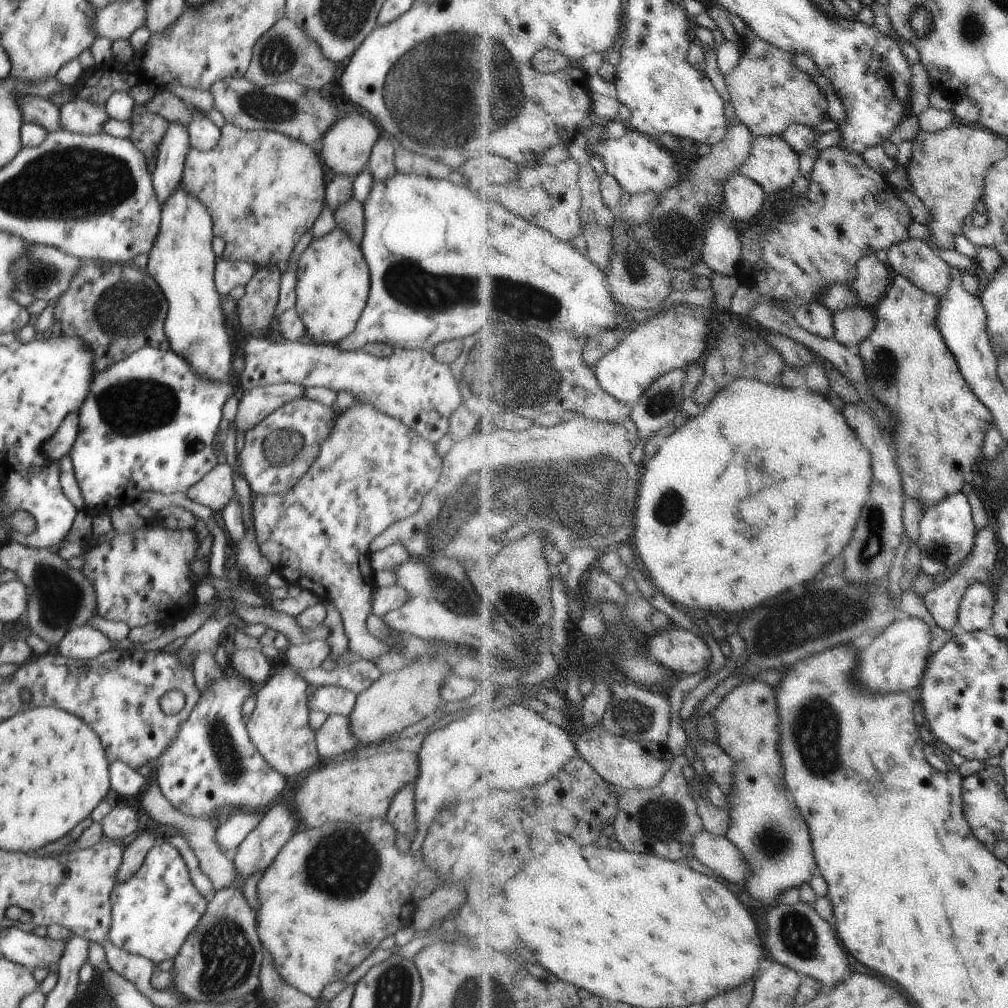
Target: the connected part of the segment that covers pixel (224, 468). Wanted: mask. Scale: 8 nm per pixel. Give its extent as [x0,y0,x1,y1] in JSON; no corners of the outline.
[186,462,236,513]

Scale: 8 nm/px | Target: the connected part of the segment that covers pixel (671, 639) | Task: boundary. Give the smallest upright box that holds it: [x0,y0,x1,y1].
[647,627,714,676]

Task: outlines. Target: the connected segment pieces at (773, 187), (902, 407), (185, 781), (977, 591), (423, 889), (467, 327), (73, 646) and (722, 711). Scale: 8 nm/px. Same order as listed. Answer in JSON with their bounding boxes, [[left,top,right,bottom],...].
[[740,136,802,194],[860,274,997,511],[156,675,287,818],[959,584,994,632],[255,818,438,999],[337,171,632,353],[58,625,124,660],[715,679,819,906]]

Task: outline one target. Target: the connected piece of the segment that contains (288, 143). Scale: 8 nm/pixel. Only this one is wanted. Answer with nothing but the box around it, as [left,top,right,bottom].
[182,123,327,267]

